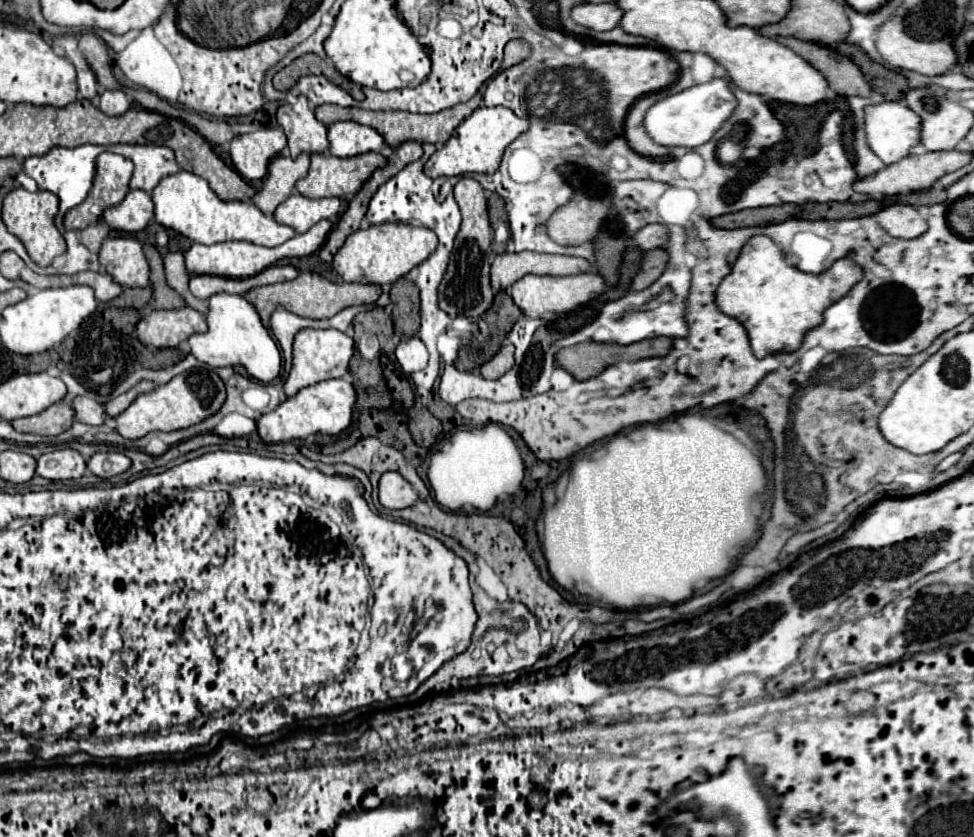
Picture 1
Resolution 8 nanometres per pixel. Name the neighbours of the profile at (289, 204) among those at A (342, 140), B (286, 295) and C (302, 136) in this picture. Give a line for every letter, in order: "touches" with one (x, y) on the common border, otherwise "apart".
A: apart
B: apart
C: apart

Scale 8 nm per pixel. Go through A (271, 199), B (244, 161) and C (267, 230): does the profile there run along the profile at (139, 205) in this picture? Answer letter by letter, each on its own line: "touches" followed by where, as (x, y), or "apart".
A: apart
B: apart
C: touches (153, 206)

